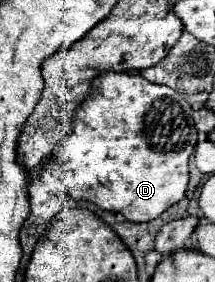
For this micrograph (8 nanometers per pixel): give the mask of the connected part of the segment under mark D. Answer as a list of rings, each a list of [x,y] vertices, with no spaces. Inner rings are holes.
[[[101,73],[99,77],[93,79],[91,83],[91,93],[83,99],[83,103],[77,107],[75,117],[71,121],[71,129],[73,133],[61,143],[61,169],[63,169],[63,183],[67,187],[67,191],[71,193],[71,197],[75,197],[77,201],[91,201],[95,203],[99,209],[103,211],[113,211],[113,213],[121,213],[125,219],[133,221],[133,223],[143,223],[143,221],[151,221],[155,217],[159,217],[165,209],[169,209],[171,205],[175,205],[177,201],[181,201],[185,197],[187,191],[187,181],[189,181],[189,157],[195,151],[197,145],[197,129],[193,125],[193,117],[191,117],[191,105],[185,101],[183,95],[179,95],[179,91],[167,87],[167,85],[157,85],[151,83],[147,79],[143,79],[139,73]]]

